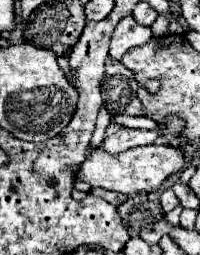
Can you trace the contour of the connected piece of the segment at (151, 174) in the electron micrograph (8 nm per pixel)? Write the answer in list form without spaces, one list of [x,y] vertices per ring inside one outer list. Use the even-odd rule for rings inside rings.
[[[156,144],[140,146],[128,152],[120,152],[116,156],[104,152],[102,146],[98,146],[98,148],[92,148],[86,160],[80,164],[80,170],[76,172],[76,180],[132,196],[132,194],[156,190],[170,174],[178,172],[182,166],[184,166],[182,150],[174,146],[156,146]]]

